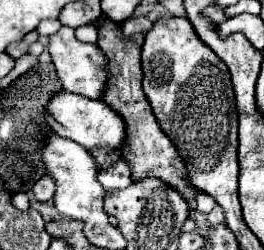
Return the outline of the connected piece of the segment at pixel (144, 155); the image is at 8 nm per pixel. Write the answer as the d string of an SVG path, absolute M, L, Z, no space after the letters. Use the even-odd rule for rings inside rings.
M104 18L98 24L98 46L102 48L104 56L108 58L108 88L102 96L102 100L118 112L126 124L128 124L128 148L124 148L122 156L128 160L128 168L132 172L132 182L144 180L144 178L160 178L164 184L170 184L180 192L188 206L188 212L196 210L196 188L192 180L188 180L188 172L184 170L184 160L176 152L176 146L168 136L162 132L160 124L156 122L156 116L152 112L152 106L148 104L148 98L142 90L142 66L140 66L140 50L142 50L144 34L134 34L126 38L120 28L108 18Z

